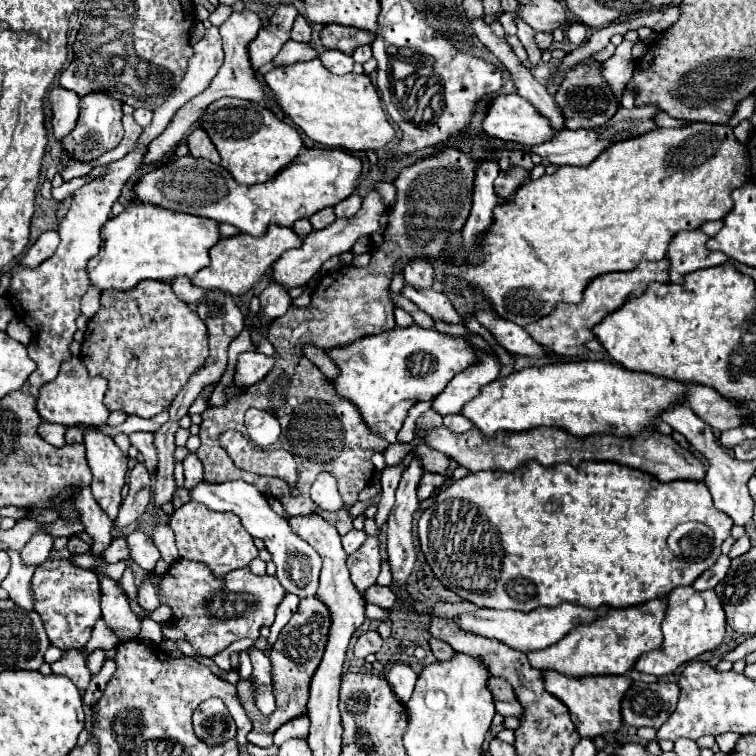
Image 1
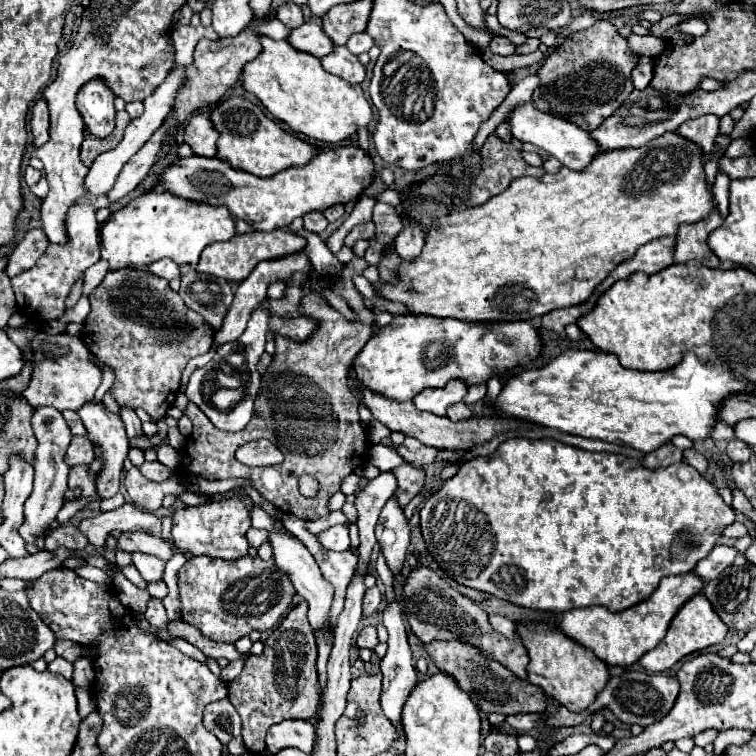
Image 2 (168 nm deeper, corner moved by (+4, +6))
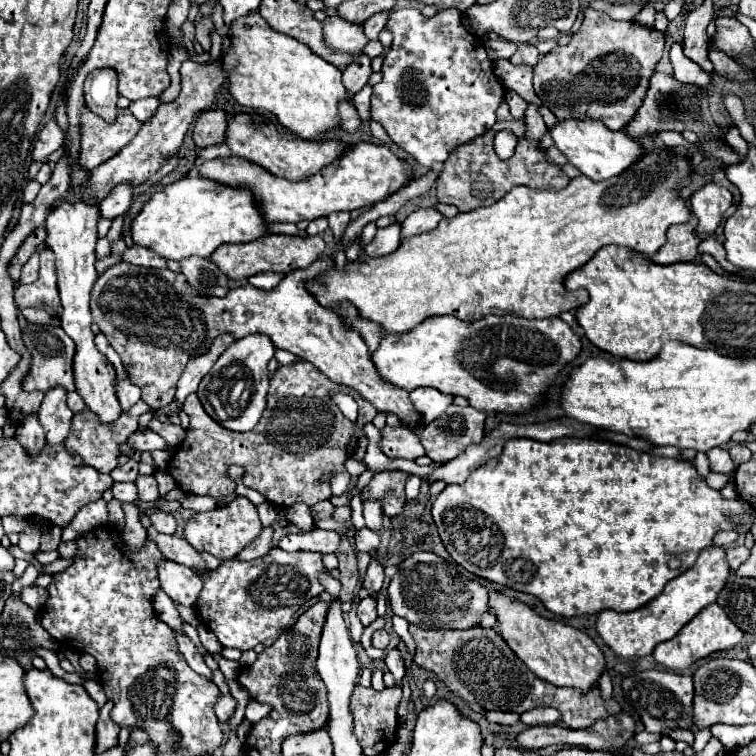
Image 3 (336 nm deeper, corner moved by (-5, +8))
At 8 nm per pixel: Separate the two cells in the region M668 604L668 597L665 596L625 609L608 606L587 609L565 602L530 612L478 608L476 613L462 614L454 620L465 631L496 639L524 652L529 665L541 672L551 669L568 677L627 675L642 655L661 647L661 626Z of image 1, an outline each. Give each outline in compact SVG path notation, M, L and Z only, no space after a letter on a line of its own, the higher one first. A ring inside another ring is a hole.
M665 596L625 609L609 608L607 613L592 623L576 625L560 641L556 641L556 644L527 652L525 655L529 659L529 665L541 672L551 669L568 677L627 675L642 655L661 647L661 626L668 604L668 597Z
M564 602L556 607L540 607L530 612L478 608L476 613L462 614L455 617L454 620L465 631L496 639L512 647L512 649L526 654L527 652L545 649L556 644L556 641L560 641L576 625L592 623L592 621L603 616L607 611L609 611L608 606L599 607L598 609L587 609L580 605Z

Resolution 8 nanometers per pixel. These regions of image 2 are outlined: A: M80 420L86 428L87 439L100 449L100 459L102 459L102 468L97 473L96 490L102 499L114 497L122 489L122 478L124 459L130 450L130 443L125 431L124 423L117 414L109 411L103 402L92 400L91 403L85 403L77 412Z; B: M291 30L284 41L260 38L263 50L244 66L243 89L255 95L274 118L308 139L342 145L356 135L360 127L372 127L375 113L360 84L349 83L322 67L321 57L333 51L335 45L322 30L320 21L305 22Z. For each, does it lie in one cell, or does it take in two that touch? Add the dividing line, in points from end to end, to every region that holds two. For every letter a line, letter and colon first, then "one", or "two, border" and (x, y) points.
A: one
B: two, border (284, 40), (297, 50), (308, 52), (320, 58)

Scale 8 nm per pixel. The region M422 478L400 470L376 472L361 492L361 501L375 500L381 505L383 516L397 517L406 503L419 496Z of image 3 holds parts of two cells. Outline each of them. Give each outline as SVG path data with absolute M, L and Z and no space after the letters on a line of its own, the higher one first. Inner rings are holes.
M400 470L376 472L360 491L361 501L377 501L385 517L401 515L406 505L404 489L407 477L408 473Z
M408 473L404 489L406 503L411 503L412 501L415 501L415 498L419 496L422 482L423 480L421 477L419 477L419 475Z

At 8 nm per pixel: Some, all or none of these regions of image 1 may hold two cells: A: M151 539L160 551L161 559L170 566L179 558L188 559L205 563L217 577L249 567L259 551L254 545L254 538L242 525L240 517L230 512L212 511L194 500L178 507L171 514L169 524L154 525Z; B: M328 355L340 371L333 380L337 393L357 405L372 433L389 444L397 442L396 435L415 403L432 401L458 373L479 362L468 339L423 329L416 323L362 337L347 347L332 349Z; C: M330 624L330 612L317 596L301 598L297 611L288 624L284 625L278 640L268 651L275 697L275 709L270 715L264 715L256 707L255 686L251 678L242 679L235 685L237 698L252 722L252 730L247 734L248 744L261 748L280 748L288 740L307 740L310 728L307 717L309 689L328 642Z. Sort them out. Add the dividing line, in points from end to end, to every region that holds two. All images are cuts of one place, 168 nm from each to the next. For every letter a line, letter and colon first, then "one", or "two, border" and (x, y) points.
A: two, border (169, 524), (174, 535), (174, 544), (180, 557)
B: one
C: two, border (306, 714), (304, 713), (282, 724), (273, 733), (273, 745)

